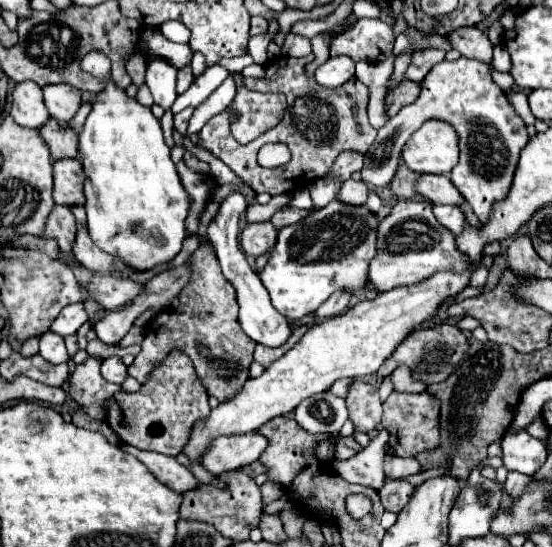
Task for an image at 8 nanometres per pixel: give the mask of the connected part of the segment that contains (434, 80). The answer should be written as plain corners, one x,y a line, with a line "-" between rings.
467,57
437,63
423,79
419,99
403,107
385,127
379,129
373,147
365,153
365,165
361,169
363,181
371,187
389,187
399,167
401,149
411,133
415,133
427,119
443,119
457,129
461,139
461,159
451,171
451,181
473,207
479,221
485,221
493,201
499,201
509,193
519,153
529,141
523,119
515,113
505,93
493,83
489,71
489,65

